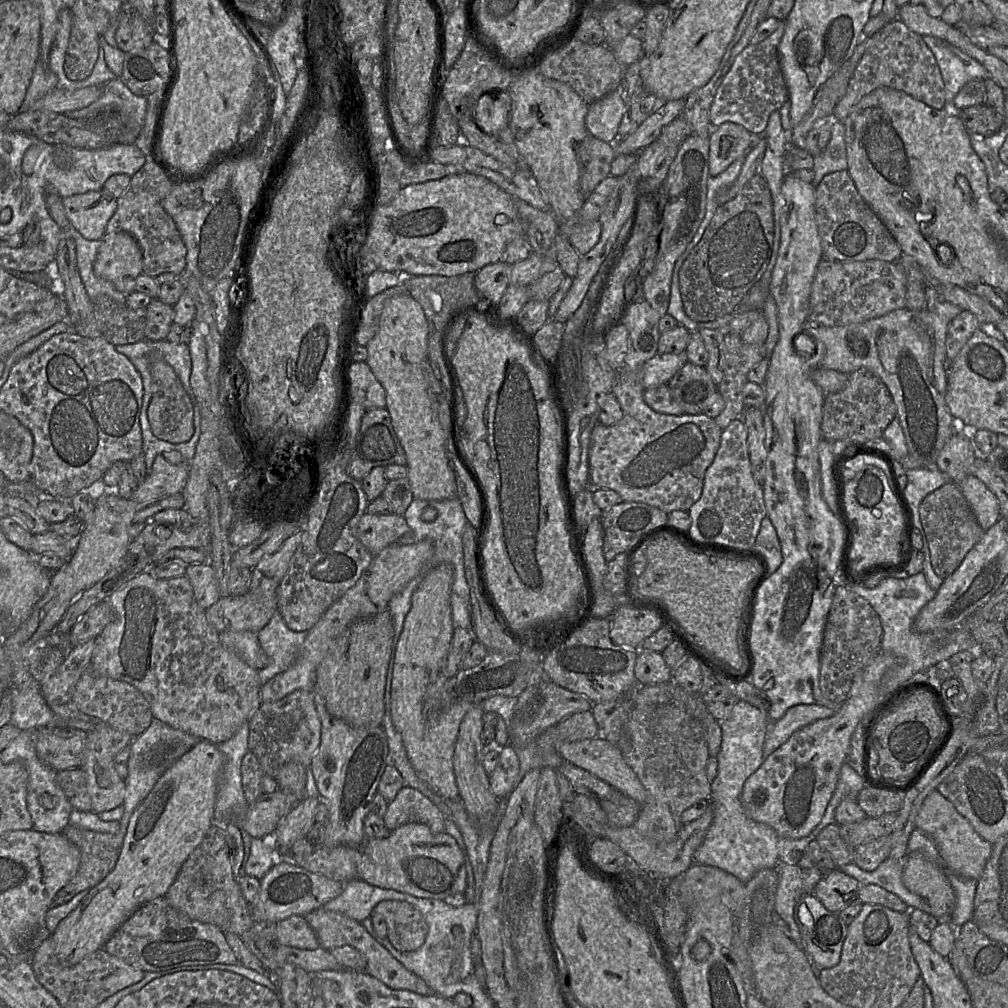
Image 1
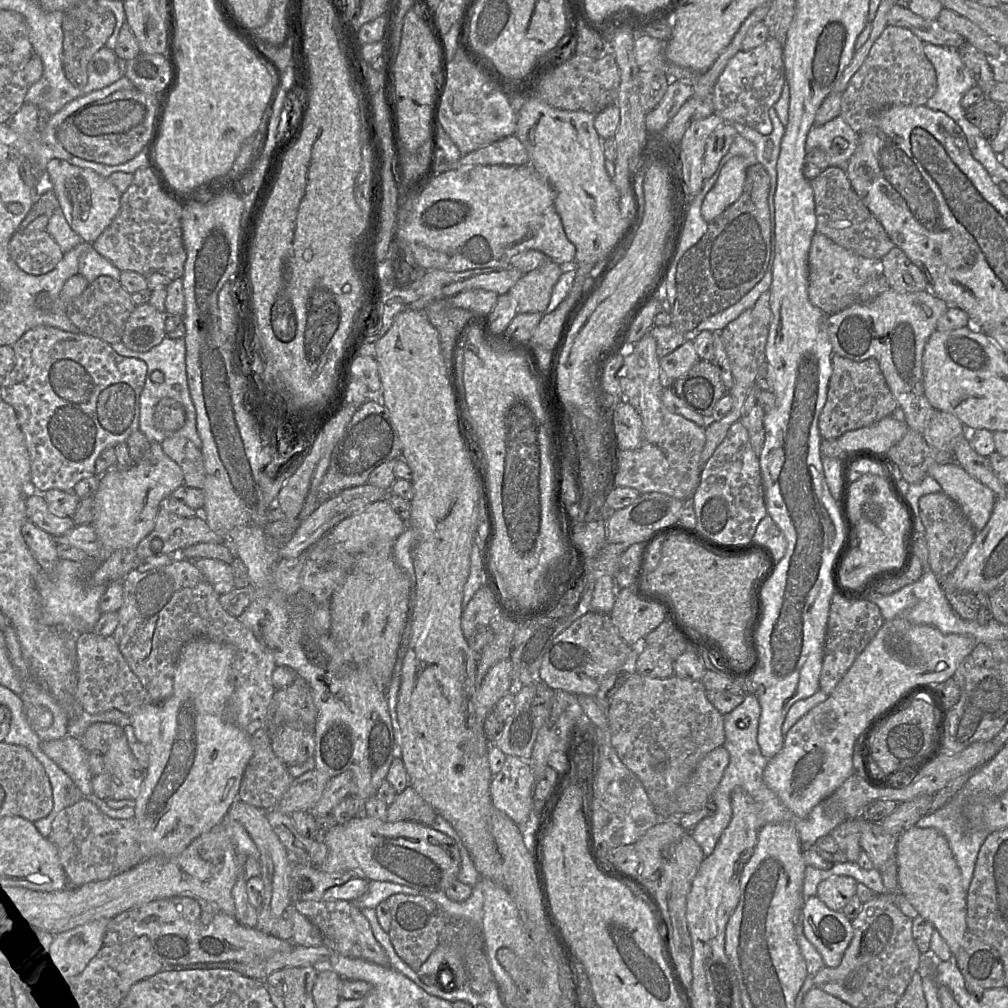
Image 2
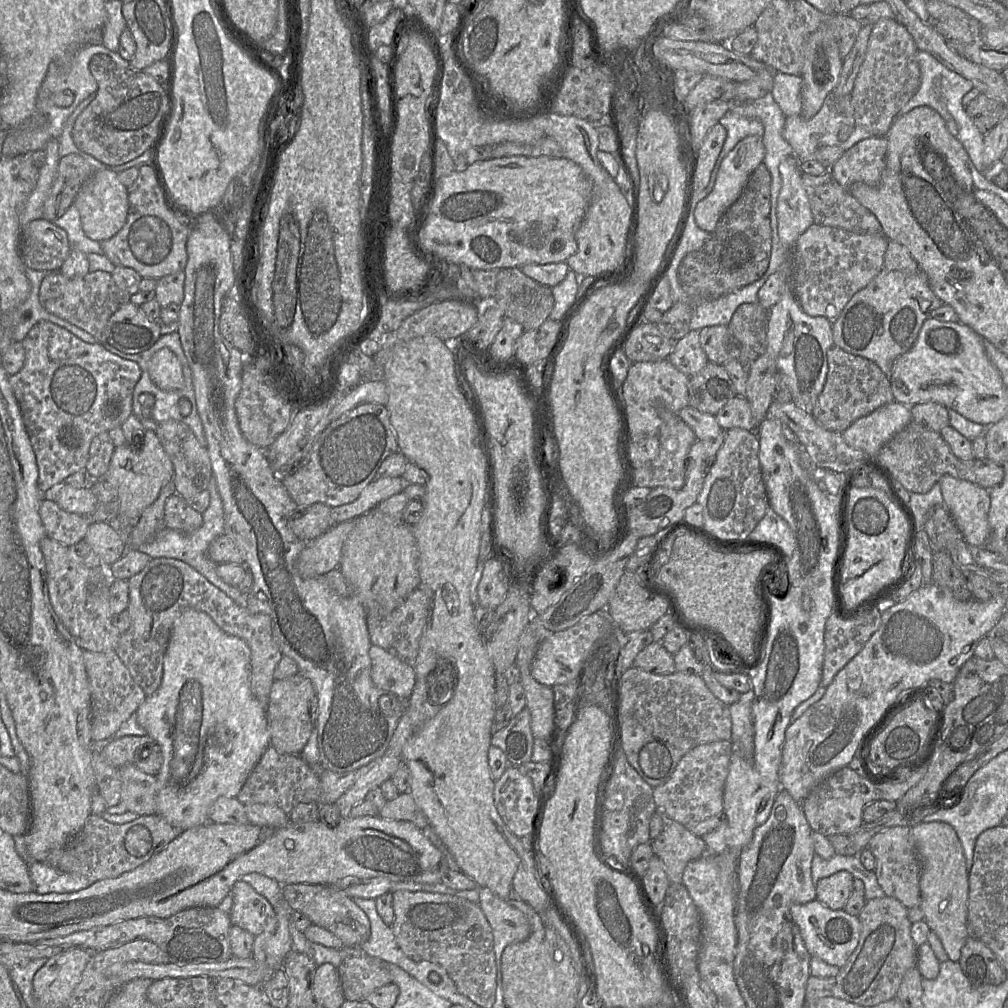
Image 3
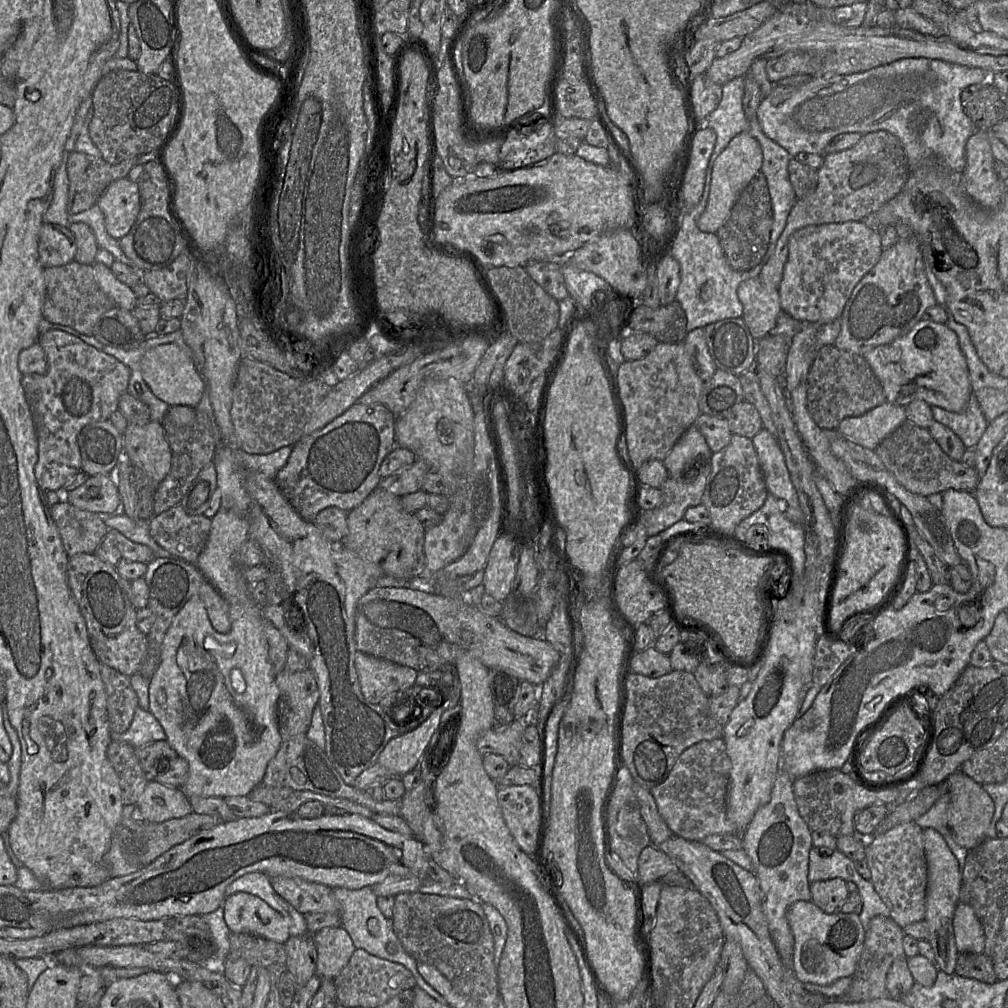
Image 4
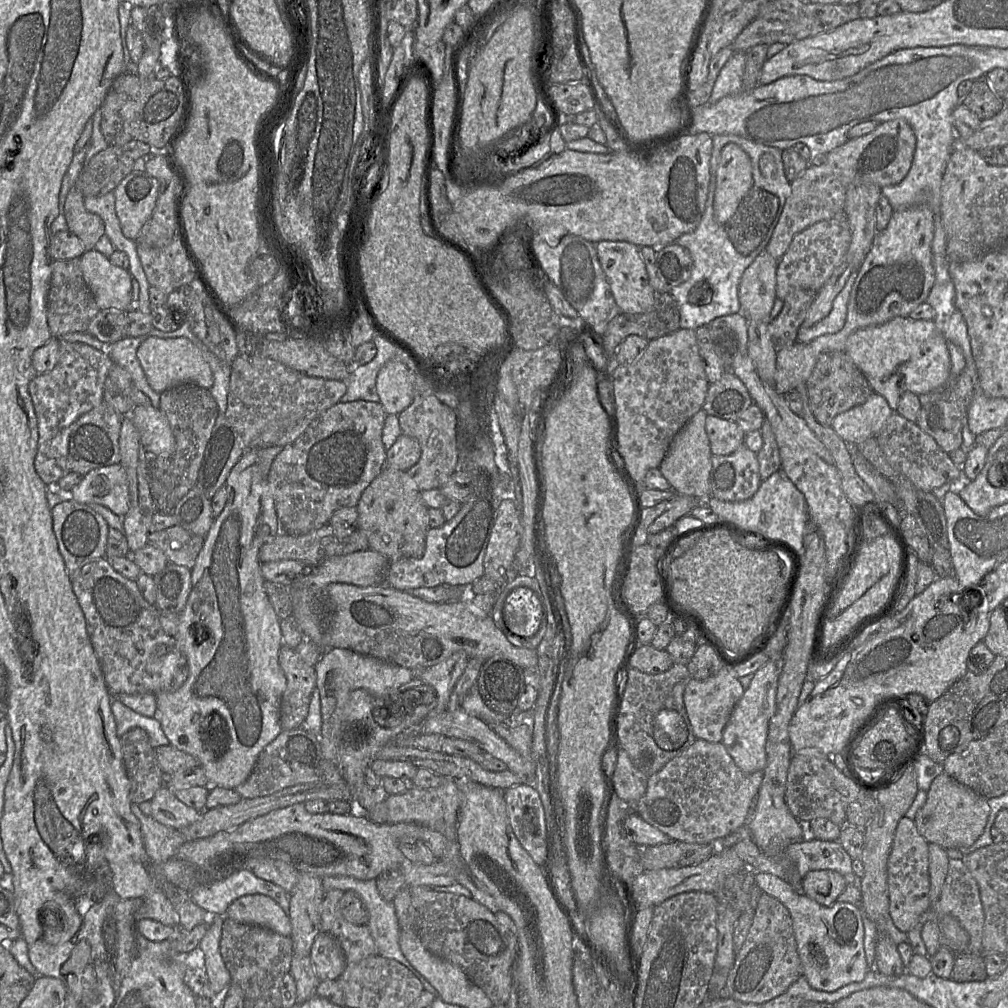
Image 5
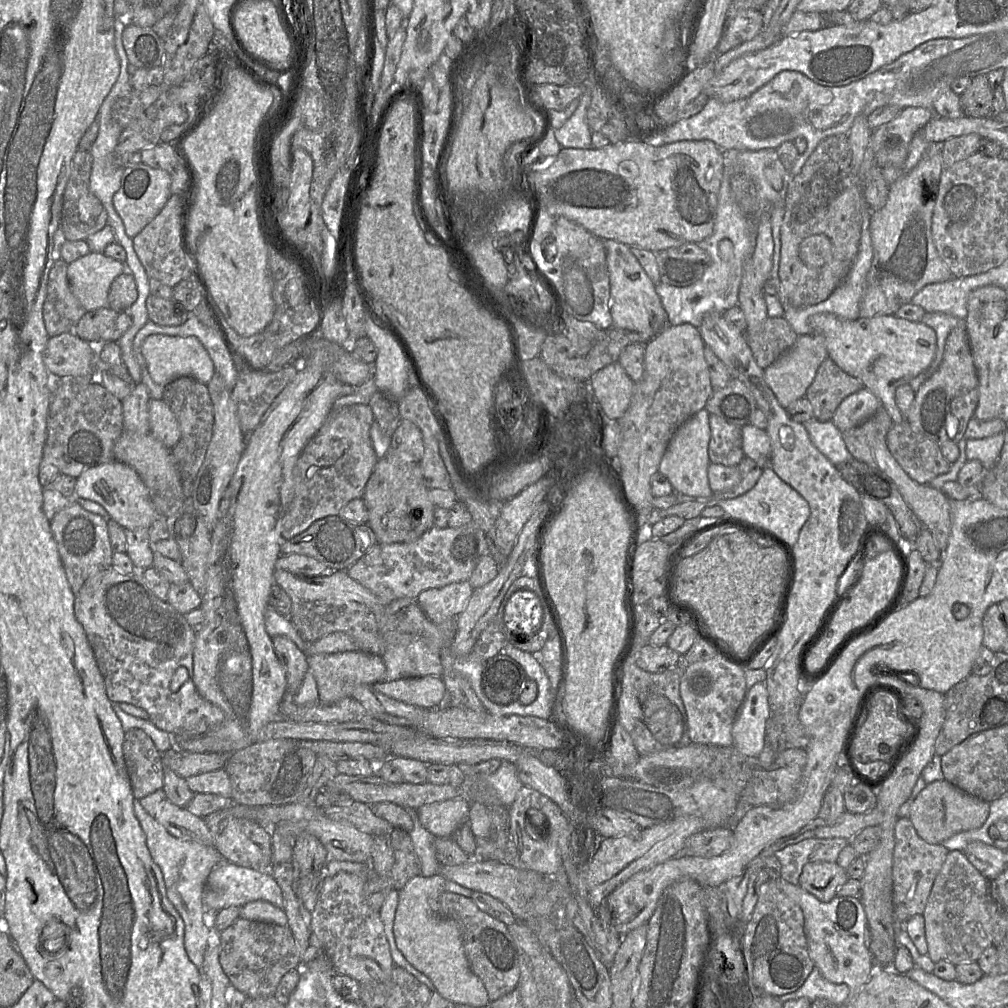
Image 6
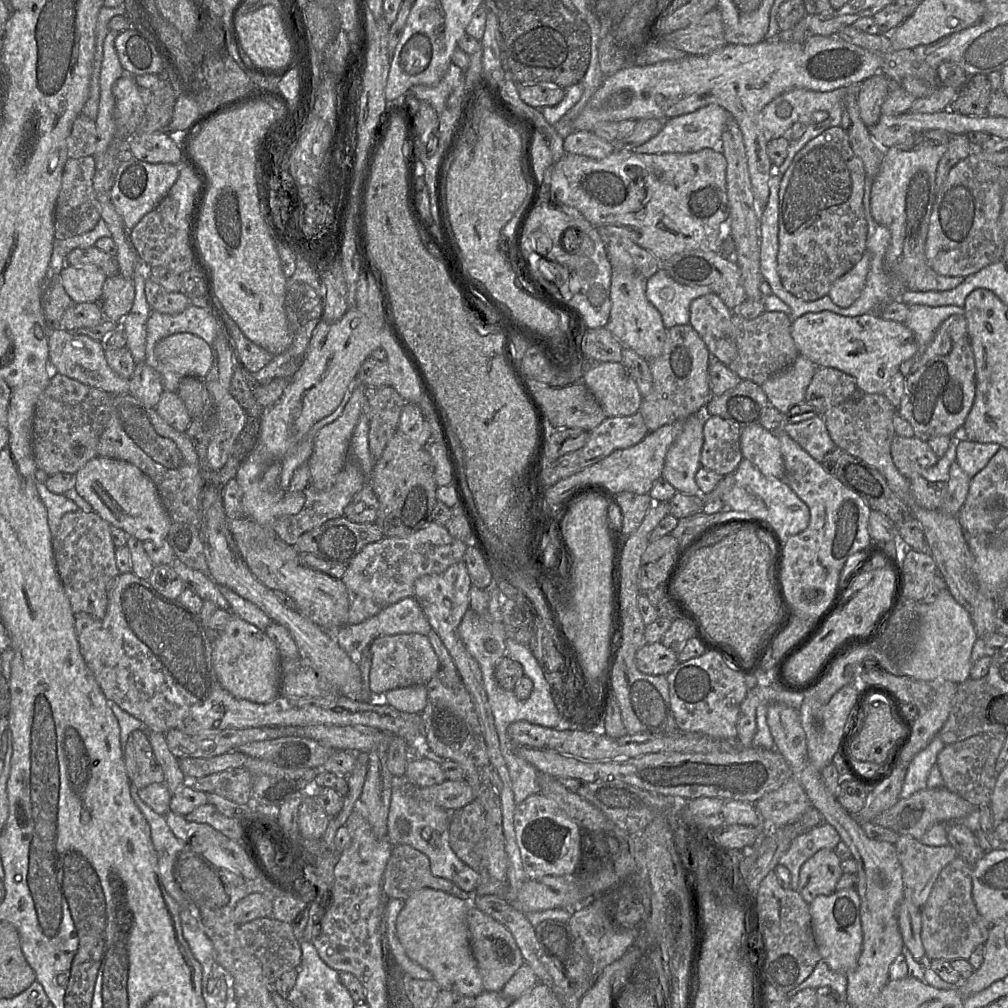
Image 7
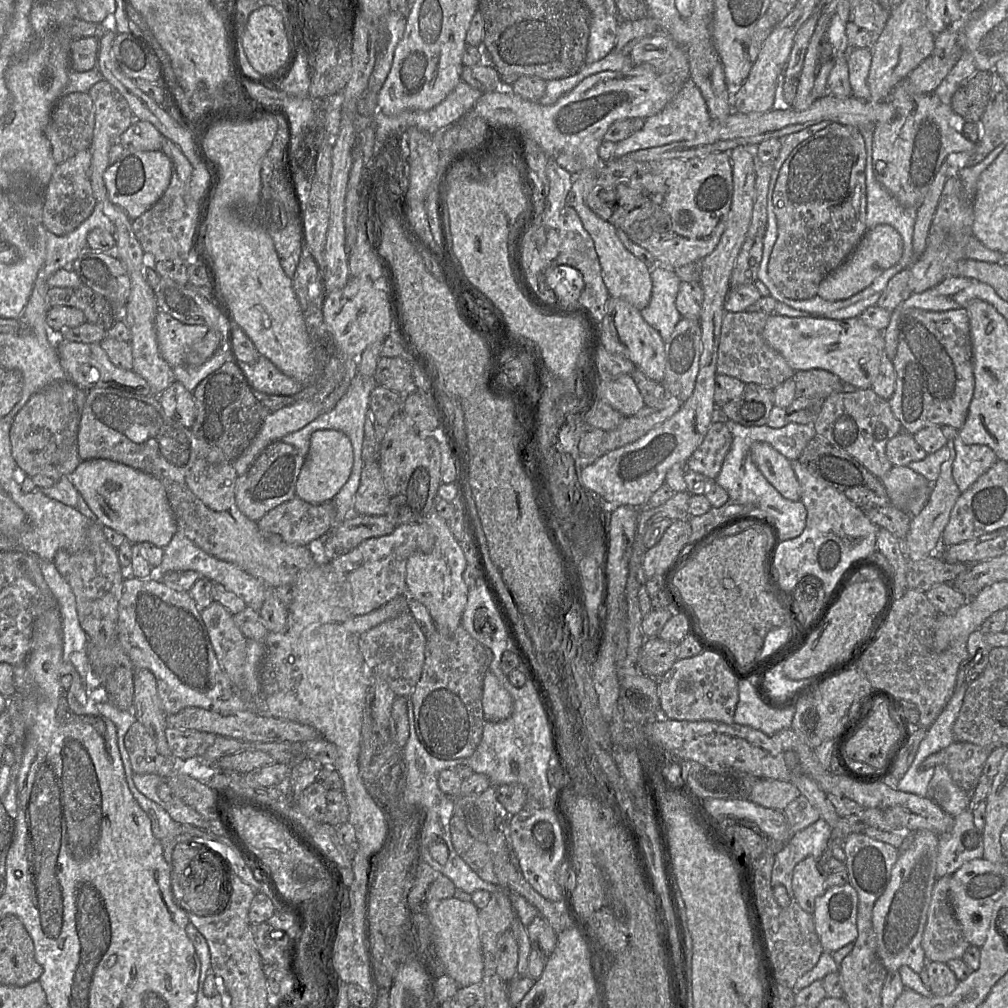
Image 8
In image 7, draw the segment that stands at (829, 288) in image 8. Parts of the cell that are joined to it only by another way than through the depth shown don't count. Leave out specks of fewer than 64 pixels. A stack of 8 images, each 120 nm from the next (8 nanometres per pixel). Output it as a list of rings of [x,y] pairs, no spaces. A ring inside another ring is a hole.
[[[865,251],[859,262],[831,285],[828,296],[840,307],[850,306],[863,291],[869,269],[870,256]]]

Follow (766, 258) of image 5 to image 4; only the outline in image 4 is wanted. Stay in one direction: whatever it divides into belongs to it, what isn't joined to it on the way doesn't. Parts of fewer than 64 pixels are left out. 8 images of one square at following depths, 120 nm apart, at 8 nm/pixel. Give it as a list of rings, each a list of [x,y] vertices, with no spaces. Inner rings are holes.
[[[759,277],[743,281],[737,289],[743,306],[742,319],[755,340],[767,335],[781,314],[779,289],[767,289]]]

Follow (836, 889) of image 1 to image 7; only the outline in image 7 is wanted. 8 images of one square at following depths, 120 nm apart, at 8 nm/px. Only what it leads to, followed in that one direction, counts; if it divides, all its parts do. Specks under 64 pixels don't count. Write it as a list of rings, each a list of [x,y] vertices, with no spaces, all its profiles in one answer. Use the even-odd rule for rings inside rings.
[[[824,848],[801,866],[797,892],[807,904],[816,896],[835,892],[836,884],[843,875],[840,863],[834,850]]]

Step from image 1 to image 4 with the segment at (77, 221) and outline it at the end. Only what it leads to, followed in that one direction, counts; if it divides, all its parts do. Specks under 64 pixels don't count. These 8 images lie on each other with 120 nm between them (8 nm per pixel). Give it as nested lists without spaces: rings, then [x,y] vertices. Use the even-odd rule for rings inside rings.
[[[128,177],[113,181],[96,204],[104,214],[107,233],[119,240],[135,223],[140,211],[138,183]]]

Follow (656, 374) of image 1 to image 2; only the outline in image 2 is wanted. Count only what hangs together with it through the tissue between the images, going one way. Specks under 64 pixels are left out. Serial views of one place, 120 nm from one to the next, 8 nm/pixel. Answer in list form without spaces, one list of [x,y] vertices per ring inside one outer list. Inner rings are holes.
[[[692,340],[685,342],[673,352],[659,358],[660,382],[664,387],[673,386],[673,383],[683,376],[697,361],[699,357]]]

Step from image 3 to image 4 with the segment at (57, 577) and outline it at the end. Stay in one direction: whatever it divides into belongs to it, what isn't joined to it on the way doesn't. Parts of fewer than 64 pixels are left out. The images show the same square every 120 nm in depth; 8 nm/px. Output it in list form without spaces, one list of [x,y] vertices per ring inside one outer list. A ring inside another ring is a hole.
[[[94,553],[69,556],[67,579],[85,619],[92,650],[99,661],[129,677],[138,673],[146,654],[147,639],[137,627],[131,581],[120,576],[115,566],[102,561]]]

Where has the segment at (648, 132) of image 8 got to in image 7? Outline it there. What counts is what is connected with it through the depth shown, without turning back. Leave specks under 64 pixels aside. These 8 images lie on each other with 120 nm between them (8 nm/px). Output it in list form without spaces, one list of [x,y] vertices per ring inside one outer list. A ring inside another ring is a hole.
[[[709,104],[694,112],[667,119],[660,132],[632,151],[640,154],[693,153],[705,148],[718,149],[722,132],[731,114],[717,104]]]

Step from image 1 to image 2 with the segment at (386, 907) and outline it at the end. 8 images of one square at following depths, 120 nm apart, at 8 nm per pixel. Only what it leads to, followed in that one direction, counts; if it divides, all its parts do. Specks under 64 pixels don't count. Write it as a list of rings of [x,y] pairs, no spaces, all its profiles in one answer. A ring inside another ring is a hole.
[[[395,894],[386,900],[391,915],[390,941],[397,955],[412,969],[417,970],[439,946],[458,948],[464,959],[464,968],[471,989],[478,993],[487,990],[494,980],[485,952],[482,925],[444,912],[434,902],[421,896]]]

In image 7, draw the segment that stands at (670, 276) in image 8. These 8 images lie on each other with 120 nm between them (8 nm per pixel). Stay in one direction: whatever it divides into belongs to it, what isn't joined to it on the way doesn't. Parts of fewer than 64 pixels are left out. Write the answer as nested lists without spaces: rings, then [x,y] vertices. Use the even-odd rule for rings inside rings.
[[[662,267],[646,281],[646,297],[660,312],[666,329],[690,324],[691,302],[710,293],[713,292],[708,286],[676,282]]]

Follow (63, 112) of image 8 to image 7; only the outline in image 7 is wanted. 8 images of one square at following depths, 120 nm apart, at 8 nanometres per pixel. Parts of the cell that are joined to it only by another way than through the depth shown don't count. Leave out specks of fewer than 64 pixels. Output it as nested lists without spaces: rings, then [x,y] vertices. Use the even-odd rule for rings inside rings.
[[[81,113],[73,122],[67,138],[68,158],[91,156],[97,141],[96,120]]]

